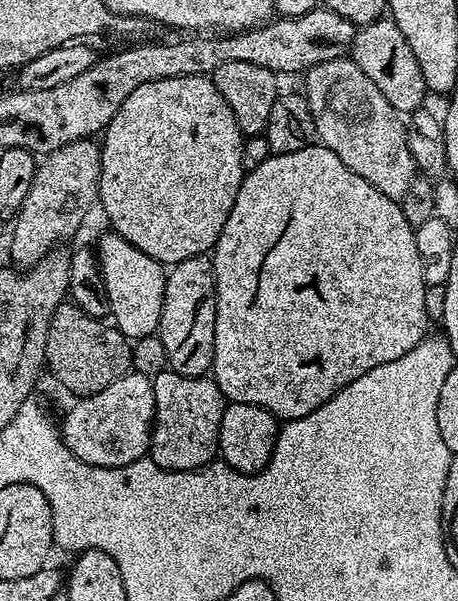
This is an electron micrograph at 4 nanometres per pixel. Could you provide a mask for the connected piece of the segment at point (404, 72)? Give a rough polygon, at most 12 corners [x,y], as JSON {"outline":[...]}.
{"outline":[[383,16],[348,54],[399,112],[428,91],[404,32]]}

